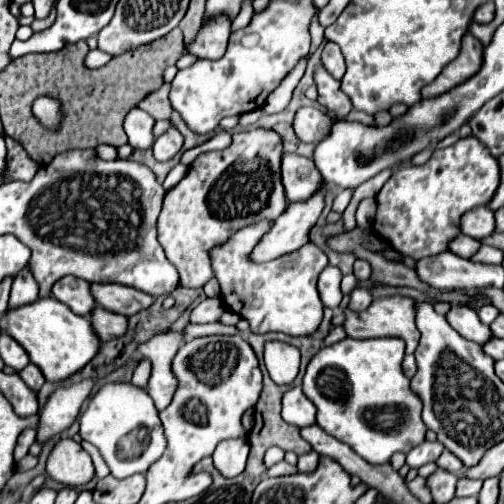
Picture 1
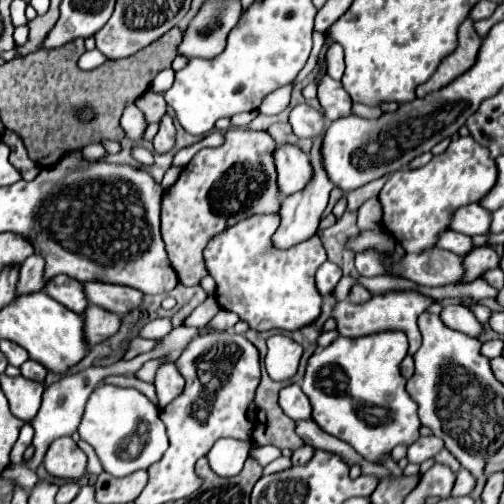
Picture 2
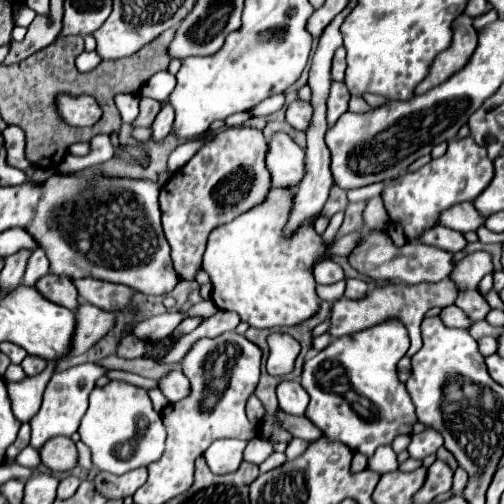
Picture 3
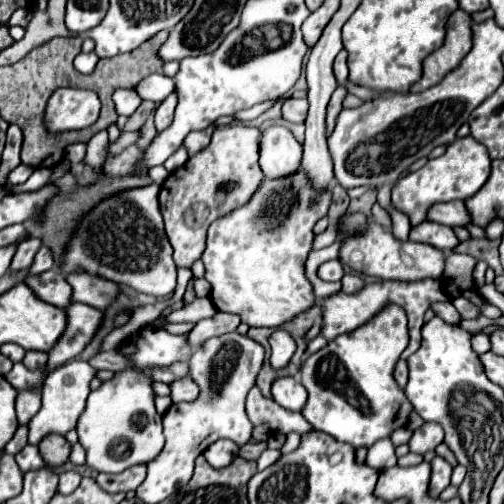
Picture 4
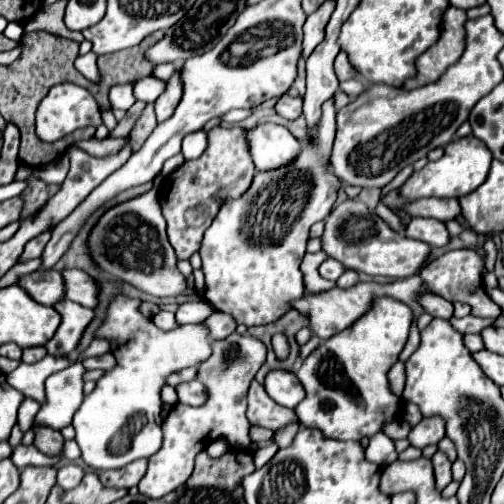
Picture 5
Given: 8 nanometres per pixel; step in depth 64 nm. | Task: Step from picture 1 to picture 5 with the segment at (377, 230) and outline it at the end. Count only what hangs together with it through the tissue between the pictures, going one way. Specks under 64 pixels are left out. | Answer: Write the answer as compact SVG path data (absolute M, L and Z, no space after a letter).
M464 136L452 140L444 148L444 156L436 162L428 162L422 170L414 172L398 190L404 200L420 200L420 198L462 198L474 192L480 184L484 184L488 170L490 170L492 154L488 152L482 140L476 136Z

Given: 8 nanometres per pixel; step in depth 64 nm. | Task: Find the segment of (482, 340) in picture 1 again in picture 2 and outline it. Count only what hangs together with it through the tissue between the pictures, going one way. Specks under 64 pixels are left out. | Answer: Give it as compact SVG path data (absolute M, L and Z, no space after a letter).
M446 306L440 314L442 322L452 328L452 330L458 330L466 336L472 336L472 338L478 338L482 332L484 332L484 326L476 320L476 316L464 308L464 306Z

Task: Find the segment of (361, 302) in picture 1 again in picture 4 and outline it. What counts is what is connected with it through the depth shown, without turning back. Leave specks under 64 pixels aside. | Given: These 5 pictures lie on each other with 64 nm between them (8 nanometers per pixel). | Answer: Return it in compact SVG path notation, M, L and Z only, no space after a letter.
M346 274L342 278L342 292L346 294L354 294L354 292L360 292L364 288L364 280L358 276L358 274Z

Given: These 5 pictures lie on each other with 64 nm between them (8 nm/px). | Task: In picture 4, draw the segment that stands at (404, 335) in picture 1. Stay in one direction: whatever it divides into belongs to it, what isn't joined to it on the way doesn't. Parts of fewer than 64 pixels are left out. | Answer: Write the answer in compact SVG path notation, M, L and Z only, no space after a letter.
M418 280L418 282L374 282L374 284L366 284L358 294L344 294L338 292L330 298L324 300L322 304L322 334L332 340L340 334L352 332L356 328L360 328L364 322L370 322L376 312L384 310L386 304L396 304L400 308L404 308L406 316L408 316L409 344L400 358L407 360L420 348L420 328L424 324L424 312L442 300L452 300L450 294L446 292L446 284L442 280Z

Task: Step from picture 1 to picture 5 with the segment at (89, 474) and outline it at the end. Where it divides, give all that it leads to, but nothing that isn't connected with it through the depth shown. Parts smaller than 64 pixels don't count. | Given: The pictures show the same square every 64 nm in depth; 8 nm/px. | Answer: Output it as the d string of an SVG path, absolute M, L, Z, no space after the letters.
M38 428L34 446L46 456L58 456L64 450L64 438L60 432L56 432L52 428Z

